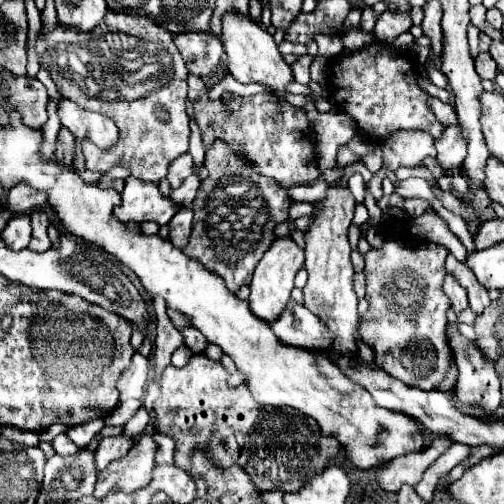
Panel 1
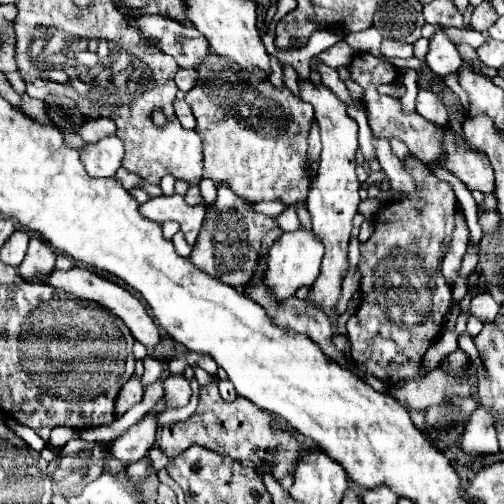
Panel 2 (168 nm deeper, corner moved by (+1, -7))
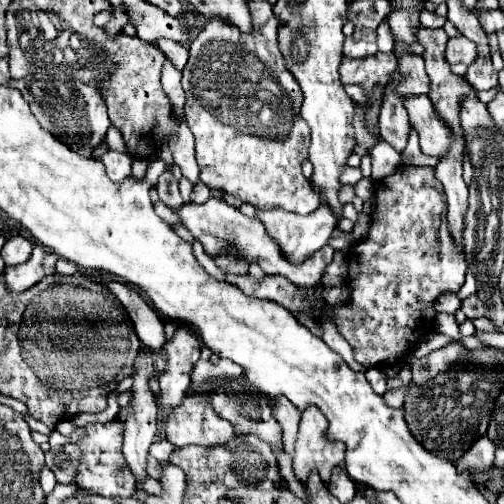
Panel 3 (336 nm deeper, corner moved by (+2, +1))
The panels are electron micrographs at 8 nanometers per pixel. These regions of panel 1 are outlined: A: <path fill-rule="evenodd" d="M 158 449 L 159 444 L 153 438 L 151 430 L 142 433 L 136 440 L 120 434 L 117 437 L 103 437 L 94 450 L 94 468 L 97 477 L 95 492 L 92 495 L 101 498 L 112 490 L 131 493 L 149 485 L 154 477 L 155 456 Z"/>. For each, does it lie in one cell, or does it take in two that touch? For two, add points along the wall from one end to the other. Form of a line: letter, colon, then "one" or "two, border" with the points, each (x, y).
A: two, border (134, 440), (133, 444), (122, 456), (111, 460), (98, 474)

